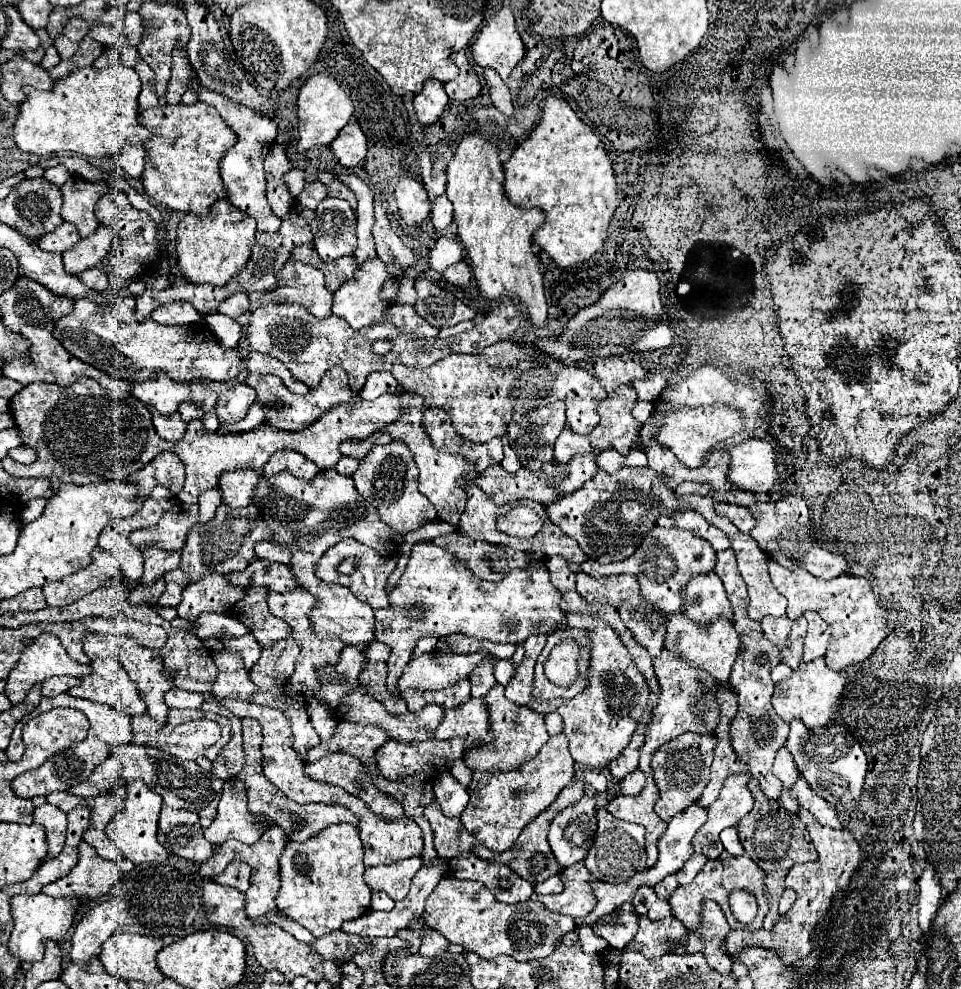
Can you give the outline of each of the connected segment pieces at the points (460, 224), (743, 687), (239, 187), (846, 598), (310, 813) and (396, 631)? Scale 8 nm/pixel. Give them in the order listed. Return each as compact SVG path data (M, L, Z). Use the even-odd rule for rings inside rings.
M467 135L457 147L455 157L451 159L447 167L447 197L453 203L455 215L453 221L457 223L457 237L461 239L467 257L469 257L469 267L477 279L479 293L489 299L503 299L503 297L513 297L519 299L529 315L529 321L535 327L547 327L547 303L543 295L543 277L539 273L539 257L531 251L531 237L533 233L543 225L545 213L541 209L521 209L515 207L503 193L503 167L497 157L497 147L491 145L489 141Z
M731 549L727 551L719 551L717 553L717 565L715 565L715 573L719 575L719 579L725 585L727 597L731 601L733 607L733 627L739 633L741 639L741 653L735 659L731 677L729 677L729 685L733 687L733 691L737 693L739 699L739 711L737 711L737 719L733 719L731 723L731 745L737 751L737 757L745 763L749 763L749 771L751 775L759 781L761 791L769 797L769 799L779 799L781 797L781 789L783 783L773 775L771 767L773 767L773 759L775 753L785 745L787 735L789 735L789 725L773 711L771 707L771 697L773 697L773 681L769 677L771 671L771 661L779 661L777 657L777 649L763 639L763 631L761 631L761 623L749 619L747 615L747 605L749 605L749 595L747 595L747 587L743 577L739 575L737 569L737 561L735 561L735 553Z
M203 85L197 91L199 101L205 101L209 105L213 105L223 121L237 133L237 143L233 145L233 149L229 149L225 153L225 157L221 159L221 177L223 177L223 185L227 189L227 199L245 215L253 217L257 221L257 229L261 231L279 231L281 227L281 219L277 219L267 203L265 197L265 171L263 171L263 161L267 157L267 153L271 151L271 143L275 143L277 137L277 123L259 111L253 111L233 99L227 99L225 95L219 95L211 89L205 89Z
M769 559L769 575L777 591L787 599L787 617L797 619L807 611L813 611L819 613L821 619L831 627L831 641L825 655L829 669L841 671L853 663L865 661L889 635L885 609L879 605L873 587L865 577L839 575L825 581L809 575L805 569L789 571L787 567L777 565L773 559Z
M241 719L243 723L243 747L245 747L245 767L239 773L239 779L245 781L247 785L247 797L249 797L249 811L251 813L261 813L267 819L273 819L277 823L277 827L281 827L287 835L287 839L293 841L305 841L313 835L317 835L317 831L335 825L335 823L351 823L357 825L357 815L353 815L349 809L341 807L341 805L299 805L291 799L287 799L285 795L281 795L281 791L269 783L263 775L263 767L261 767L261 727L257 721L253 719Z
M417 543L411 551L409 565L389 595L389 609L375 611L375 639L391 647L387 689L391 695L399 695L397 679L411 659L411 651L419 637L445 637L451 633L463 633L475 639L487 639L495 643L523 643L529 635L551 633L565 617L559 609L559 591L549 579L545 567L525 571L513 569L503 581L483 581L475 577L455 555L447 549L429 543ZM411 605L421 605L423 615L411 617L403 611Z

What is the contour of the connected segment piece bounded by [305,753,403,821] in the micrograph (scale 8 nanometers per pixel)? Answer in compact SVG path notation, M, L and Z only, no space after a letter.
M325 755L325 759L317 761L317 763L307 763L305 765L305 775L313 781L321 781L321 783L329 783L329 785L337 785L343 787L347 793L359 797L375 815L381 815L387 821L395 821L403 817L403 807L401 803L397 803L395 799L389 799L387 795L381 795L381 791L377 791L377 787L373 787L373 781L369 779L369 771L365 771L365 767L353 759L351 755Z

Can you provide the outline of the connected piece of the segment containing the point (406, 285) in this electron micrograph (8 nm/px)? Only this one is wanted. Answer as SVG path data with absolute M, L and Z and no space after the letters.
M407 273L397 277L399 283L399 295L397 301L399 303L407 303L407 305L415 305L417 303L417 291L415 291L415 279L409 277Z

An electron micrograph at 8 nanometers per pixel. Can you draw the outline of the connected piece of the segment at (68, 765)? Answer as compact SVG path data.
M67 693L57 695L53 699L43 697L41 703L37 705L37 713L29 715L29 719L35 717L35 715L41 715L41 713L45 713L45 709L53 709L53 707L73 707L73 709L83 711L85 717L89 719L91 727L89 727L87 737L81 743L75 743L73 747L55 753L39 769L21 773L17 779L13 779L11 787L13 787L15 795L19 795L23 799L33 799L35 795L49 795L51 791L67 791L67 789L83 783L85 779L89 779L93 769L109 757L109 753L115 745L125 745L133 739L133 735L131 735L131 717L129 715L121 715L121 711L113 711L111 707L105 707L101 703L89 703L85 699L75 699Z

